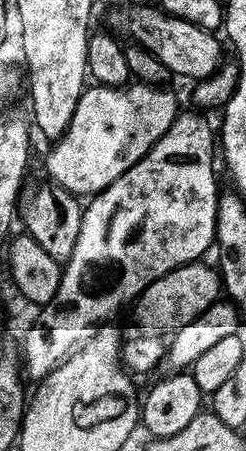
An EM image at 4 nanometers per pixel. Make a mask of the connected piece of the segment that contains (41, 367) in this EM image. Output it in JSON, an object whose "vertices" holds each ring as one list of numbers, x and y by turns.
{"vertices":[[182,110,177,116,177,120,171,125,171,129,167,129,167,133,163,133,163,137,159,137,159,141,155,141,153,148,141,158,138,163,131,165,131,169,127,169,127,173,123,173,123,177,119,177,111,185,107,185,107,189,98,191,84,204,81,212,81,224,79,225,79,241,75,241,75,249,71,253,69,260,63,264,61,273,61,284,55,293,55,297,51,302,44,304,40,308,41,311,37,315,37,320,30,325,25,331,25,336,21,339,21,347,19,346,19,358,23,364,23,371,30,380,40,381,46,379,49,374,55,370,65,359,68,359,74,351,78,350,89,338,91,332,98,325,104,324,125,302,136,300,137,296,145,290,147,285,151,285,159,277,163,277,167,273,171,273,176,267,182,267,188,263,198,262,202,258,201,255,205,250,214,246,217,237,217,201,219,198,219,190,217,191,217,171,213,168,213,155,215,159,215,131,209,128,209,123,204,119,204,114,198,113,196,110]]}

